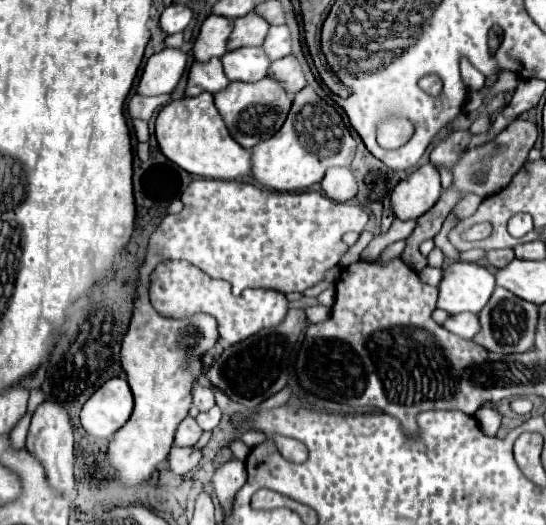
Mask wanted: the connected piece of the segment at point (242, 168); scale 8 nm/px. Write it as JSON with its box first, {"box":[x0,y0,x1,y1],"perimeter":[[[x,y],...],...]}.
{"box":[155,92,251,180],"perimeter":[[[209,92],[167,104],[155,120],[155,136],[161,152],[189,174],[213,180],[237,180],[251,172],[249,150],[243,150],[243,146],[239,146],[231,134],[227,134],[225,122],[217,112]]]}

